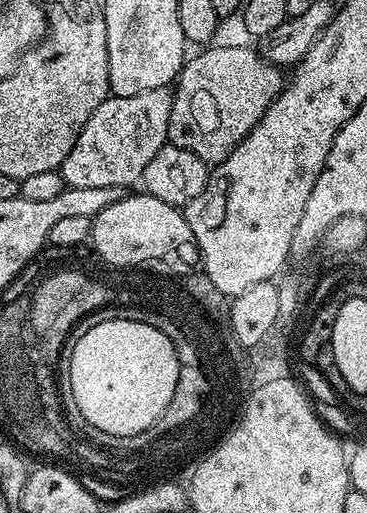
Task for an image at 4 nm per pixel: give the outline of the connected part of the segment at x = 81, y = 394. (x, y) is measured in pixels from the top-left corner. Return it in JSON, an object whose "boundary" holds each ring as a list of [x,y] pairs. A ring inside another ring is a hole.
{"boundary":[[[106,320],[73,342],[65,380],[88,422],[107,434],[129,436],[149,430],[162,418],[176,389],[179,360],[161,330],[136,320]]]}

